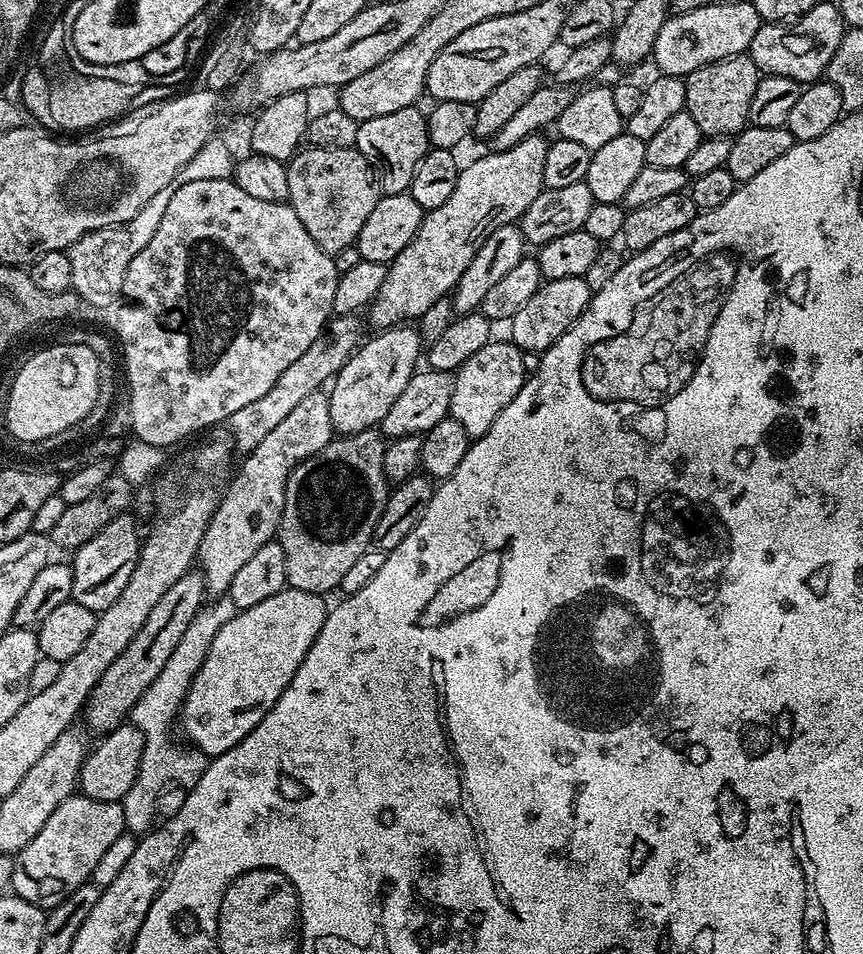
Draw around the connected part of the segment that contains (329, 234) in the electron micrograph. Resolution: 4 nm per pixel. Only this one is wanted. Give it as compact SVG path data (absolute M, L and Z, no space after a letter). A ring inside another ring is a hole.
M305 147L286 164L288 170L288 198L294 214L306 226L310 238L322 246L324 252L335 253L351 248L362 230L370 210L382 192L374 175L373 165L357 148Z

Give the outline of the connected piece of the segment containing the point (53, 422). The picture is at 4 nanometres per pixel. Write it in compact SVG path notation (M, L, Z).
M55 342L36 352L16 372L8 388L4 420L13 441L38 442L74 427L90 413L99 394L99 362L90 346Z

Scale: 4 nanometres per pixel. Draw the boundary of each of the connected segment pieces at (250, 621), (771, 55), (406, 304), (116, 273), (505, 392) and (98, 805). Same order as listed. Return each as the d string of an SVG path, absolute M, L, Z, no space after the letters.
M286 586L281 592L274 594L274 598L266 598L266 602L258 602L258 606L239 609L236 616L230 618L230 622L226 622L226 626L222 626L222 630L218 630L218 634L214 634L214 642L206 654L206 662L202 662L202 670L198 670L198 674L194 674L184 699L184 705L180 708L178 724L179 727L180 724L184 727L184 732L188 735L187 743L189 745L194 746L200 752L206 753L210 758L221 756L226 750L230 750L235 744L242 742L242 738L246 738L246 734L250 734L250 730L254 730L254 726L258 726L258 722L262 722L262 718L266 718L266 714L272 709L274 702L278 702L282 690L286 690L290 686L290 678L294 678L298 666L302 666L302 658L306 658L310 646L314 646L314 638L318 638L318 634L326 622L329 605L324 604L324 600L325 597L319 592L307 592L306 590Z
M825 2L822 6L814 6L814 10L799 17L795 23L761 23L746 54L763 75L794 78L800 85L807 86L827 73L828 64L834 58L845 31L839 7L835 3Z
M540 134L527 136L525 140L518 142L518 146L510 146L510 150L489 151L488 156L480 156L473 164L465 163L461 167L454 194L450 194L449 200L442 202L442 206L431 209L425 215L422 226L418 226L418 234L410 238L410 246L406 246L406 250L402 250L402 254L398 254L398 258L388 265L386 282L382 282L366 312L370 324L372 319L373 329L383 330L419 321L420 316L426 314L426 310L434 302L447 297L456 287L458 278L462 278L466 266L470 266L474 254L478 254L482 242L486 242L486 238L490 238L490 234L494 234L498 226L516 224L519 221L530 202L534 202L534 198L538 198L538 194L545 189L542 166L546 163L549 141L542 137Z
M171 187L158 190L158 194L154 194L154 198L146 202L146 206L142 206L140 213L129 224L116 224L112 228L94 230L78 238L78 242L67 248L70 271L74 274L71 291L75 292L83 303L85 300L92 308L111 309L121 299L120 291L126 278L126 270L134 254L138 254L138 250L144 249L146 242L154 238L154 230L158 230L158 222L162 222L162 214L166 214L171 193Z
M493 339L474 358L466 358L462 367L454 373L454 394L450 398L451 419L462 422L462 430L470 438L486 434L494 426L494 418L510 406L510 402L522 390L526 373L522 366L522 352L507 339Z
M83 794L67 796L50 814L46 826L35 838L15 853L11 891L34 906L50 910L58 906L74 890L89 883L102 854L106 854L114 838L125 835L124 815L120 802L98 802Z

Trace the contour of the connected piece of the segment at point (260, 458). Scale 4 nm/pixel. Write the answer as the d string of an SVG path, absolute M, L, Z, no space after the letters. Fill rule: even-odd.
M321 390L314 394L309 394L299 406L286 414L285 420L278 422L258 446L254 446L252 452L243 457L240 469L236 472L236 477L228 484L228 493L219 497L214 514L206 526L206 534L202 534L200 543L200 554L198 557L198 568L204 578L204 586L209 597L215 598L227 593L230 582L234 582L234 574L242 565L255 554L261 546L266 546L276 535L280 526L280 515L284 505L284 491L288 475L306 458L318 454L322 446L329 444L334 438L332 423L330 422L330 402L328 392Z

